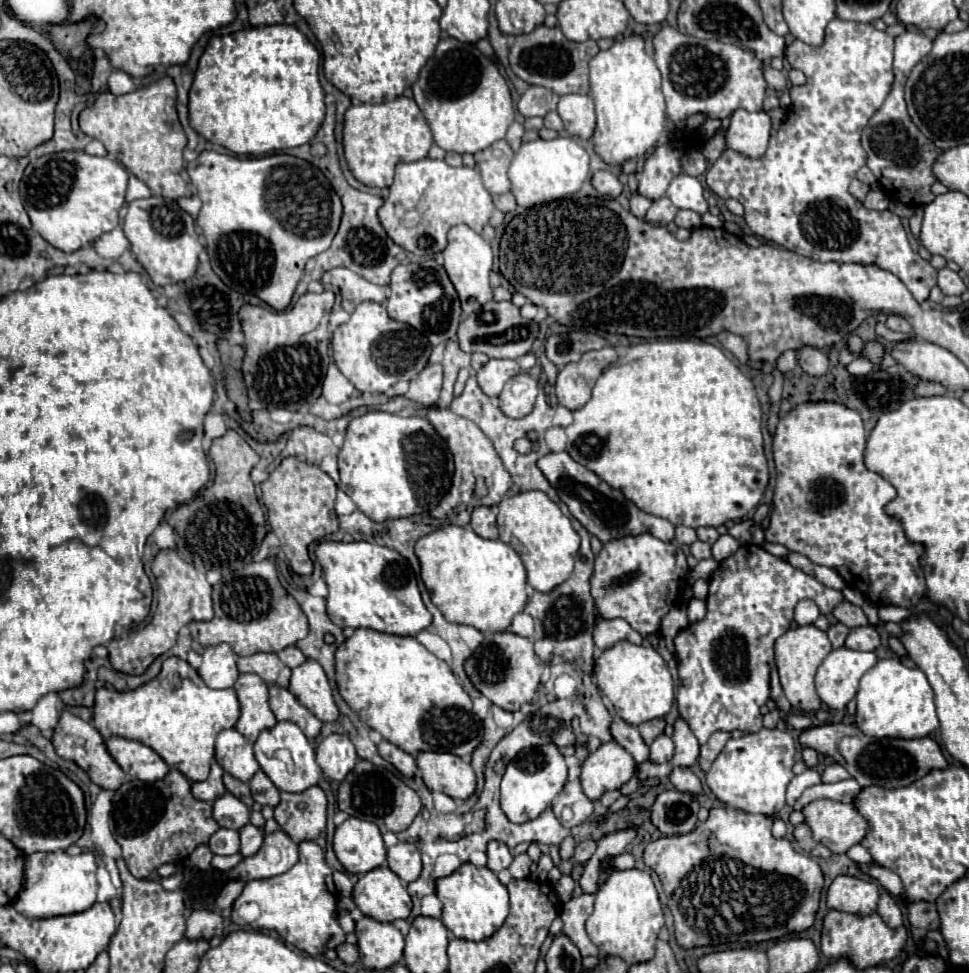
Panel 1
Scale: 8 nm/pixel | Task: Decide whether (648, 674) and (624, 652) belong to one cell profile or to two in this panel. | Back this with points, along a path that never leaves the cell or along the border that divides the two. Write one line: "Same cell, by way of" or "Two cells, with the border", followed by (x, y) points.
Same cell, by way of (638, 660)

